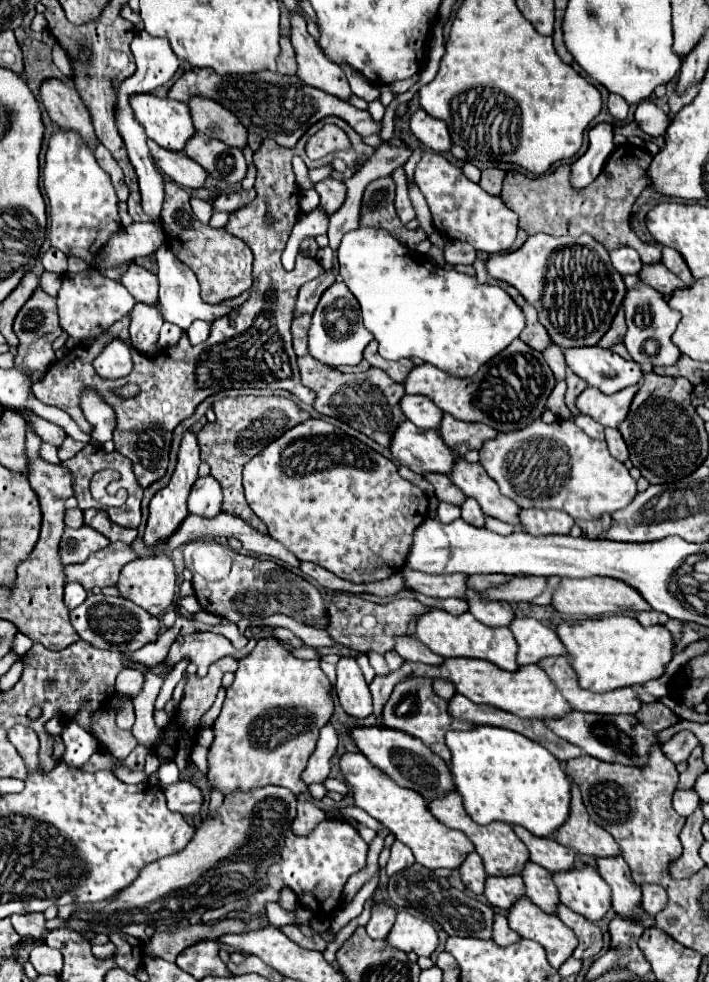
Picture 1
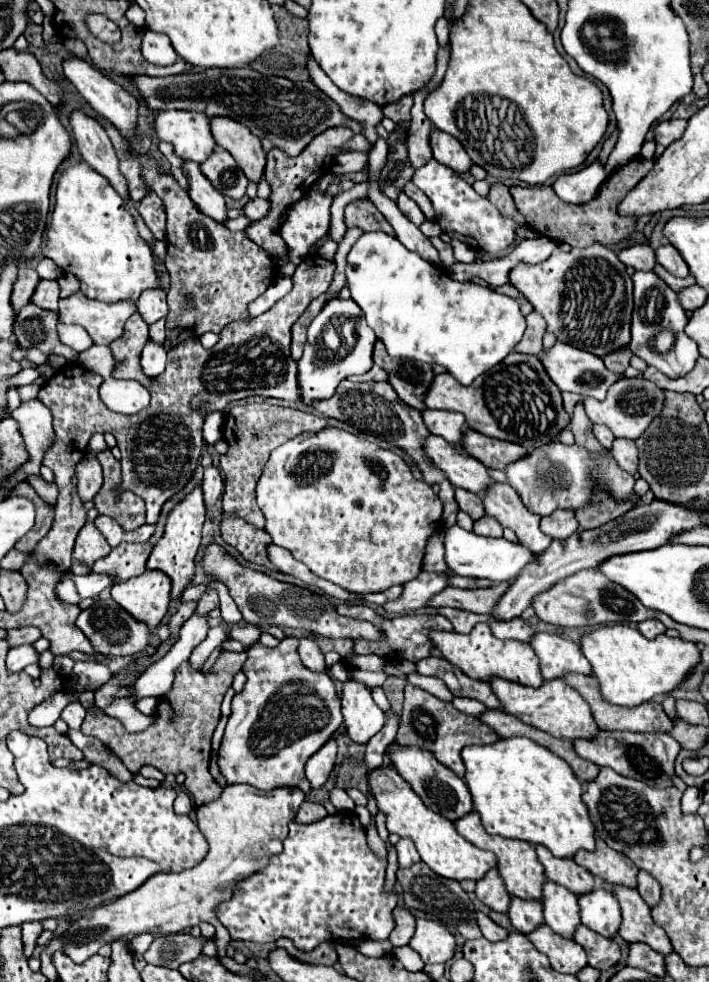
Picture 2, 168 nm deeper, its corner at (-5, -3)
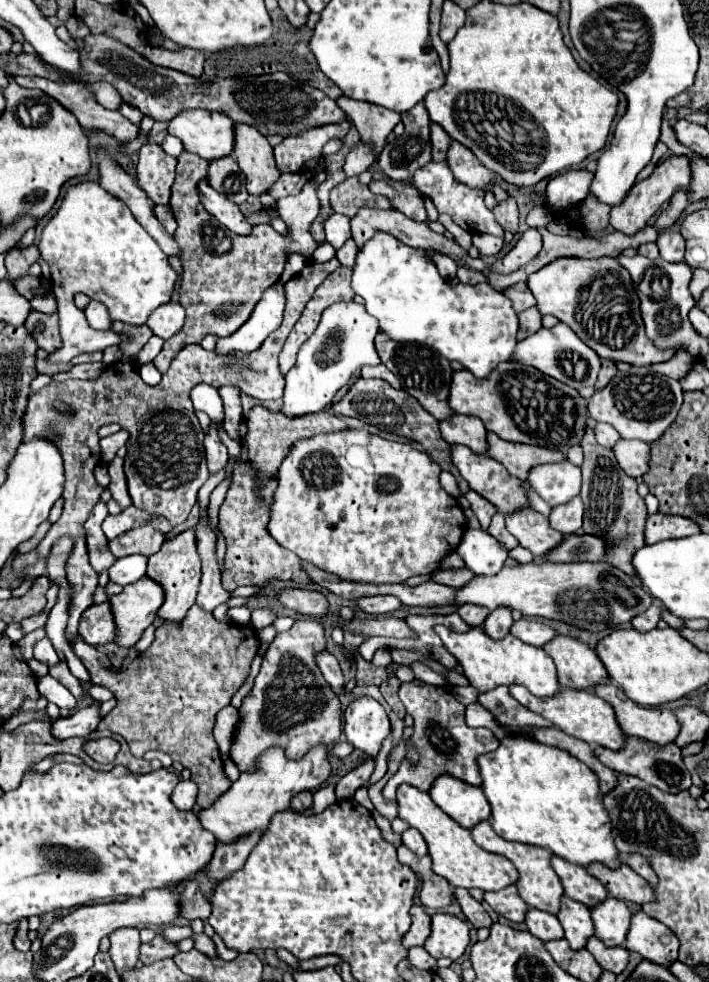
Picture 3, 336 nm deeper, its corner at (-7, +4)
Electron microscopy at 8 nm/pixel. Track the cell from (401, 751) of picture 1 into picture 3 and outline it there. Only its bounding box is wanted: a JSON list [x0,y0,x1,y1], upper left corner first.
[430,775,492,829]

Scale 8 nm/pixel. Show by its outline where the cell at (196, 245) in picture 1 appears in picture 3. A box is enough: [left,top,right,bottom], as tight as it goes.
[154,153,320,375]

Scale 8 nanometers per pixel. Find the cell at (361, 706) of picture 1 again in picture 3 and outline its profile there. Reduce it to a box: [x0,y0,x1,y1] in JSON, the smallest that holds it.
[344,697,390,759]

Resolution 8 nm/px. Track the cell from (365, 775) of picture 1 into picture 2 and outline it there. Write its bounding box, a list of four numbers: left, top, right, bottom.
[368,766,496,880]

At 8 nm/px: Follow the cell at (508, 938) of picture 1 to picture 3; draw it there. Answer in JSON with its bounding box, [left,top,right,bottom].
[454,889,492,927]

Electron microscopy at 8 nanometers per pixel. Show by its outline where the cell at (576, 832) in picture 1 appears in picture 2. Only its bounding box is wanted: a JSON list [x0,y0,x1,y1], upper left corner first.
[574,834,638,888]

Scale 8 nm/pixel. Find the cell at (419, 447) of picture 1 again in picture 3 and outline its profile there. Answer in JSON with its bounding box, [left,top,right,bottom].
[452,445,530,515]

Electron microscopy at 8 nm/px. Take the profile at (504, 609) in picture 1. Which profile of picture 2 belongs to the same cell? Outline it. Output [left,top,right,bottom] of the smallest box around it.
[488,618,534,642]

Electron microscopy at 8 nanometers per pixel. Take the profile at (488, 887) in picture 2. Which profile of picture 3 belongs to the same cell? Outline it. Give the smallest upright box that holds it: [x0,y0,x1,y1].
[484,885,528,923]

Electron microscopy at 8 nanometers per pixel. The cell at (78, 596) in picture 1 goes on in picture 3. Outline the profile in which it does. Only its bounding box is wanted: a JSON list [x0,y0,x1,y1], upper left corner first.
[110,555,148,585]

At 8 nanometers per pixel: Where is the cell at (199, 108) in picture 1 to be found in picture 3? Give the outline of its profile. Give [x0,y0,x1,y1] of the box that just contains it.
[234,125,280,195]

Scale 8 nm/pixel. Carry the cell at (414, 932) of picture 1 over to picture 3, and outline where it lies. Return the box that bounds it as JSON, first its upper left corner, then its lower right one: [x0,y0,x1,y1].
[424,913,470,961]

